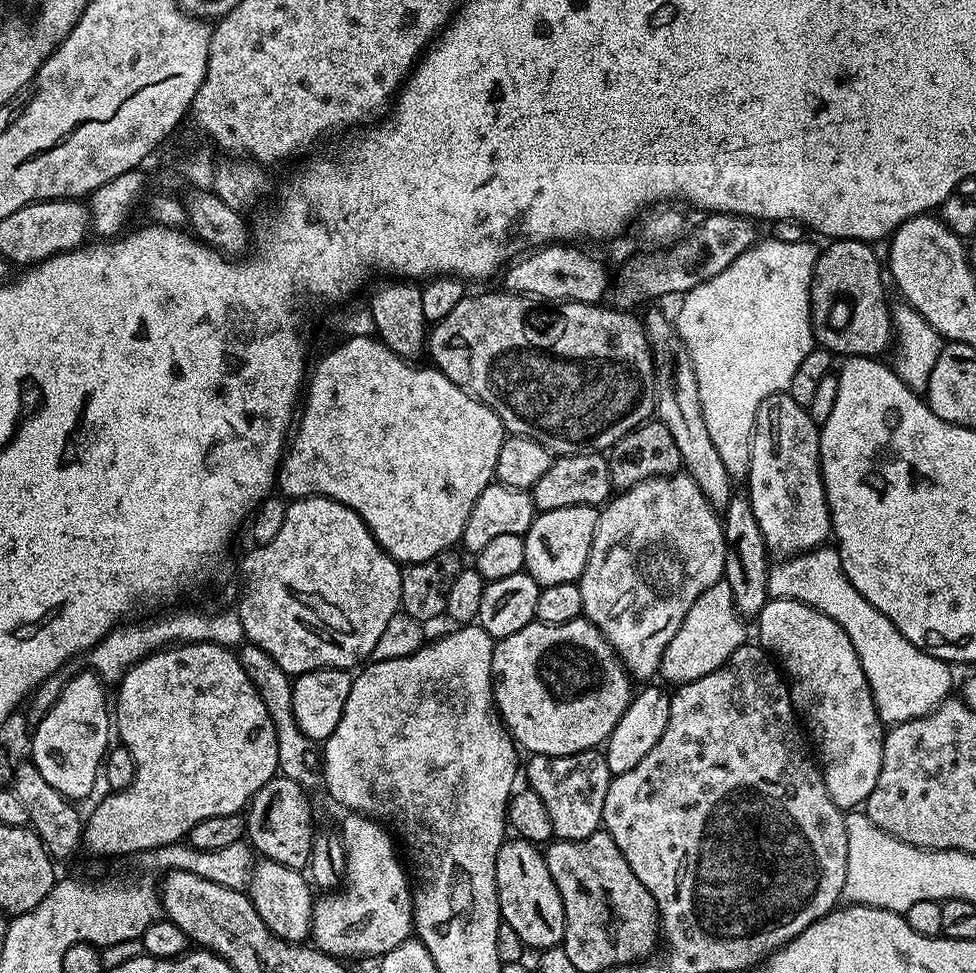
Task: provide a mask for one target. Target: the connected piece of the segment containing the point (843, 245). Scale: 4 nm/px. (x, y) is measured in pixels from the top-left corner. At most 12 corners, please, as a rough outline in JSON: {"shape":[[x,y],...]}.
{"shape":[[833,239],[810,286],[815,343],[879,357],[894,340],[873,245]]}

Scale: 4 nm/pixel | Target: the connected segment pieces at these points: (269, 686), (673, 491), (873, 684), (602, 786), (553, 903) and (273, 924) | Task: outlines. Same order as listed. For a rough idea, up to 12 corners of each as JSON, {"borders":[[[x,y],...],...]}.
{"borders":[[[248,642],[240,665],[268,703],[279,771],[305,790],[322,752],[296,725],[292,680]],[[687,474],[599,509],[583,615],[651,681],[724,526]],[[821,546],[768,569],[768,595],[846,630],[885,725],[949,699],[923,652]],[[603,751],[529,755],[527,787],[556,840],[601,831]],[[505,839],[500,918],[529,949],[564,943],[564,907],[544,852]],[[255,861],[246,889],[280,939],[312,934],[314,888],[303,871]]]}

